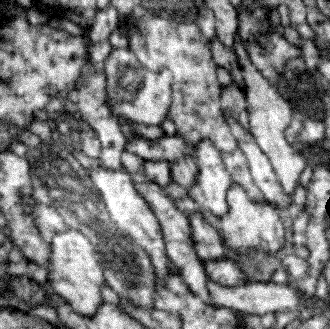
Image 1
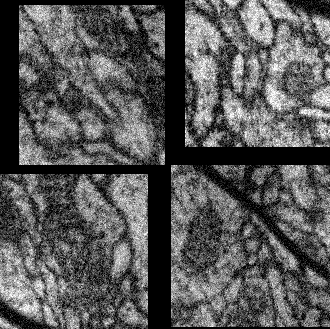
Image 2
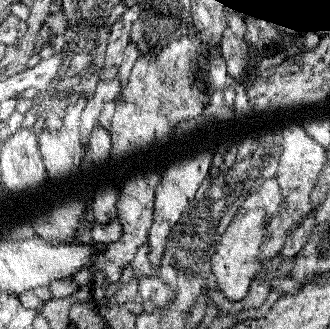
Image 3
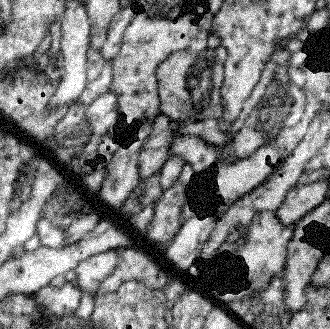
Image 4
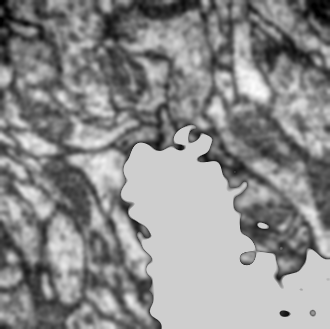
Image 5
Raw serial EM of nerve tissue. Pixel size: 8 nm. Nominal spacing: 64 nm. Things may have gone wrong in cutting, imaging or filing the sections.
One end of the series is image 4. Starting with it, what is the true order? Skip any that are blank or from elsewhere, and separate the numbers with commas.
4, 5, 1, 3, 2

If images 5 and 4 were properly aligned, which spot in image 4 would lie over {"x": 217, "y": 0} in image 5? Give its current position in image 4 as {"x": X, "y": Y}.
{"x": 106, "y": 16}

